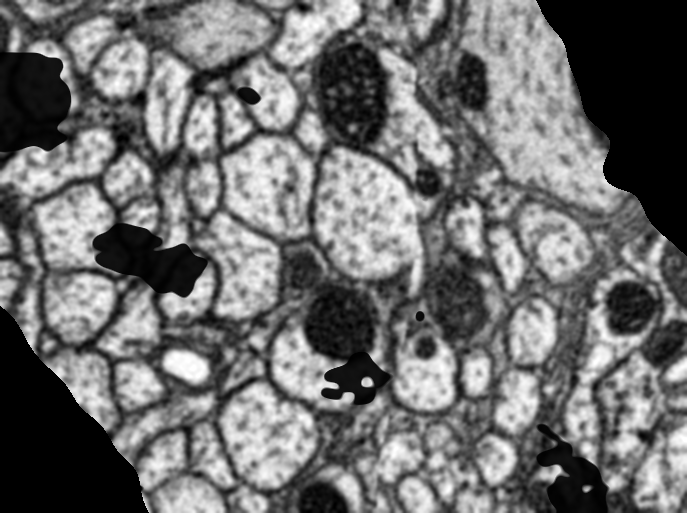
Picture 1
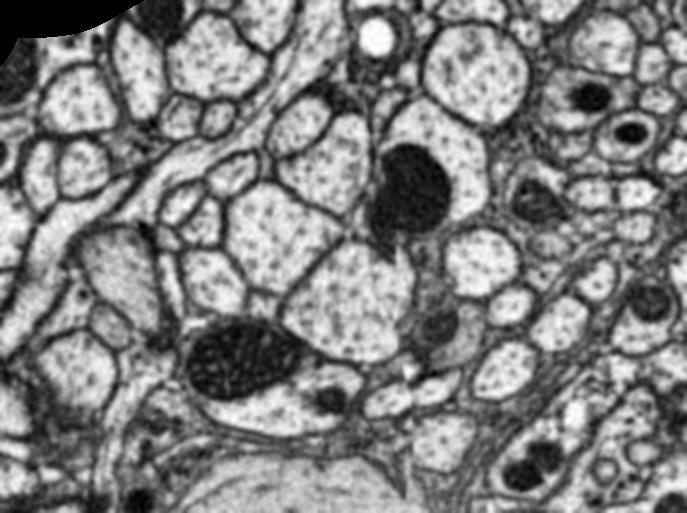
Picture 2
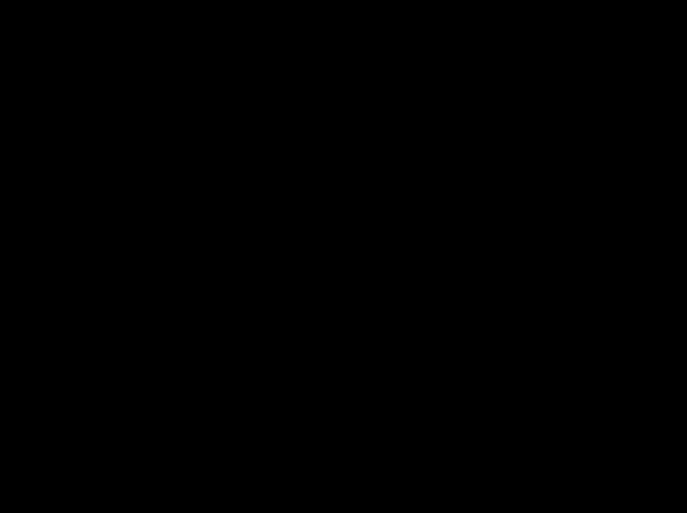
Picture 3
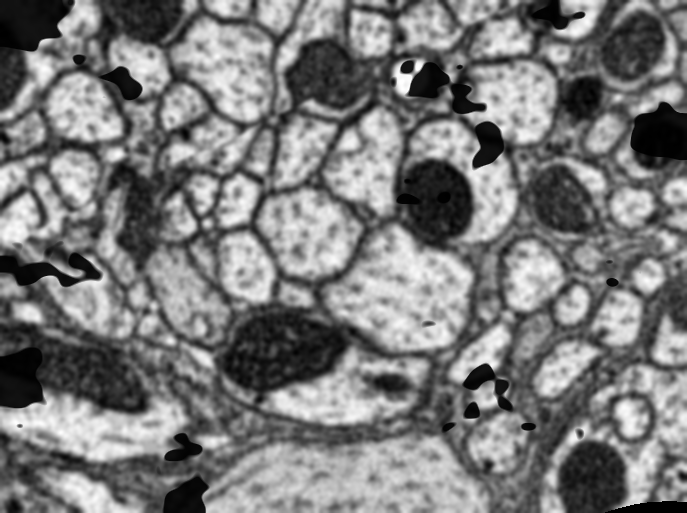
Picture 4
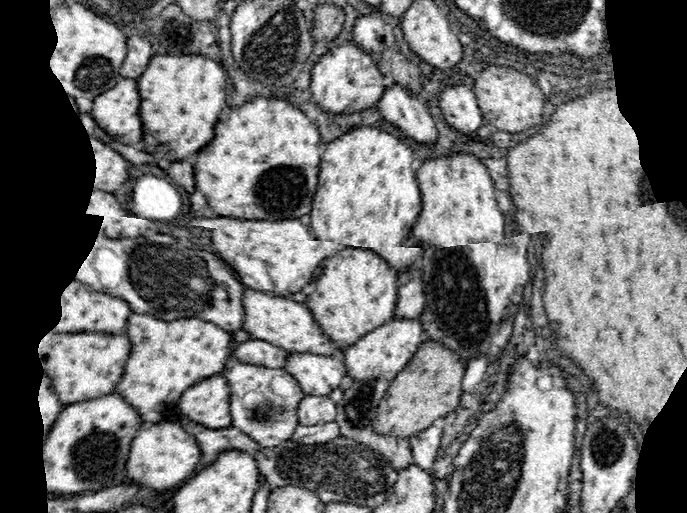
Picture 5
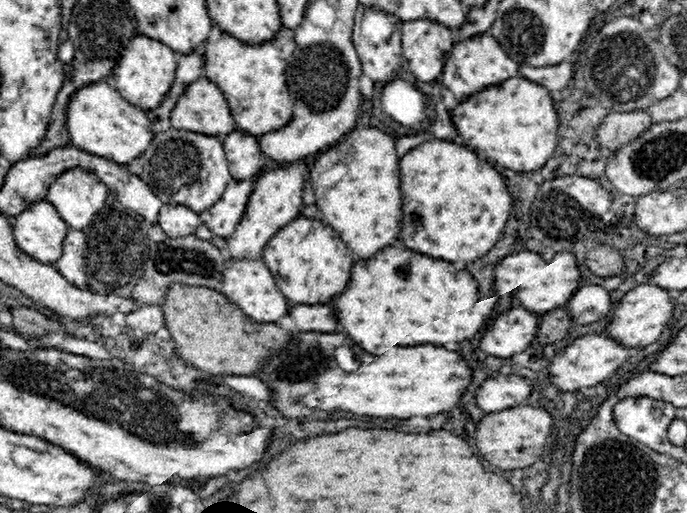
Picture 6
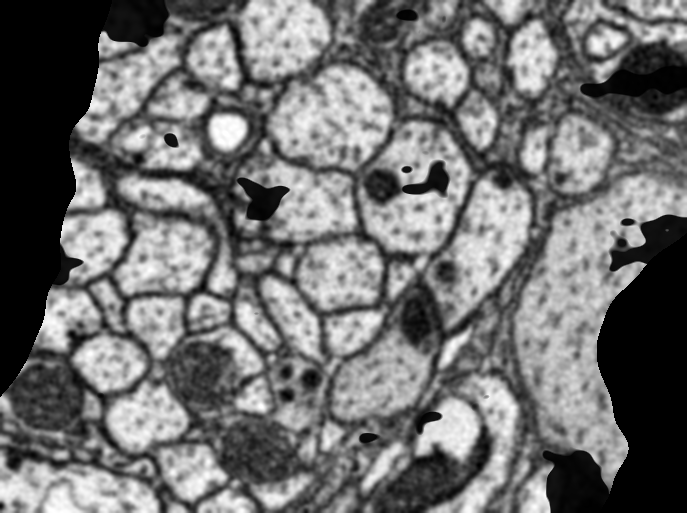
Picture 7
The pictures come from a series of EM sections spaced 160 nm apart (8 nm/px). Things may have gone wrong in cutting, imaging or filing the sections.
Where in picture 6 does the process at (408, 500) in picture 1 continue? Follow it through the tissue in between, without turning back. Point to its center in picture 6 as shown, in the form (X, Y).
(667, 212)

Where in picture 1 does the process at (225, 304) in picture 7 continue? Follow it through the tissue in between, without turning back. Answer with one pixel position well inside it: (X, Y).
(203, 182)

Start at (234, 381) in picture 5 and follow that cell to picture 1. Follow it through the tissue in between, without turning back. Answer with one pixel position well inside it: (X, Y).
(139, 221)

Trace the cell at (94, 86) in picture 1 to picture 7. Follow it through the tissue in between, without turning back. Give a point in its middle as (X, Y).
(190, 469)

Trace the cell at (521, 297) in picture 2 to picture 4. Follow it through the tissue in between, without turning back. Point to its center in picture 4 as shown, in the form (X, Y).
(573, 306)

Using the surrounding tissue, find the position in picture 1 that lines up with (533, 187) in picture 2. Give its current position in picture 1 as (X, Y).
(392, 467)

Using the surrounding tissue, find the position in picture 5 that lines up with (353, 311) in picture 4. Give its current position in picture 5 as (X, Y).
(410, 255)

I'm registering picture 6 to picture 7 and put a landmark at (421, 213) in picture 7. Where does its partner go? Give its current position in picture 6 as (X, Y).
(401, 321)

